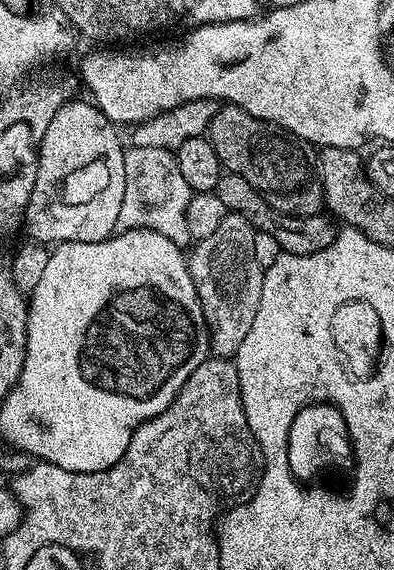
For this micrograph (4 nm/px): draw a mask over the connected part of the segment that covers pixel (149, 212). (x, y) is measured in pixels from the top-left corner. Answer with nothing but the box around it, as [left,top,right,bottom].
[117,146,193,248]

